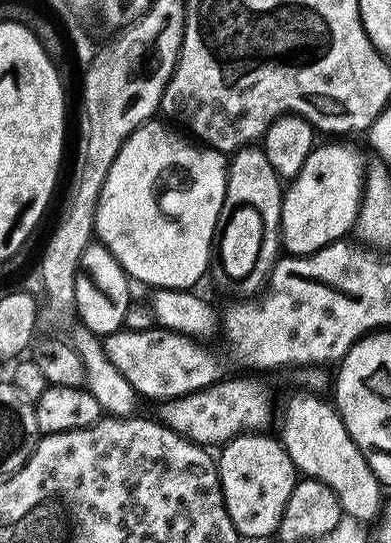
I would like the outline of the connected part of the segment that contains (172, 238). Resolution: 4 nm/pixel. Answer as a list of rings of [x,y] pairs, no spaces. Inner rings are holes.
[[[151,121],[145,123],[140,130],[136,133],[132,133],[132,137],[124,145],[124,149],[120,149],[120,157],[116,157],[116,161],[112,165],[112,173],[108,173],[108,181],[104,181],[104,189],[102,190],[100,201],[98,202],[98,212],[94,218],[94,229],[97,242],[101,244],[101,246],[107,247],[109,251],[114,254],[114,259],[125,269],[126,274],[130,276],[135,284],[147,283],[148,286],[152,287],[151,289],[189,291],[197,288],[197,283],[200,282],[205,275],[207,278],[208,272],[211,270],[212,256],[216,251],[214,246],[214,234],[218,231],[218,222],[222,216],[222,210],[224,209],[230,168],[228,166],[227,156],[223,155],[221,151],[203,149],[193,138],[187,137],[181,130],[175,129],[165,122],[162,122],[163,124],[158,122],[159,121]]]

